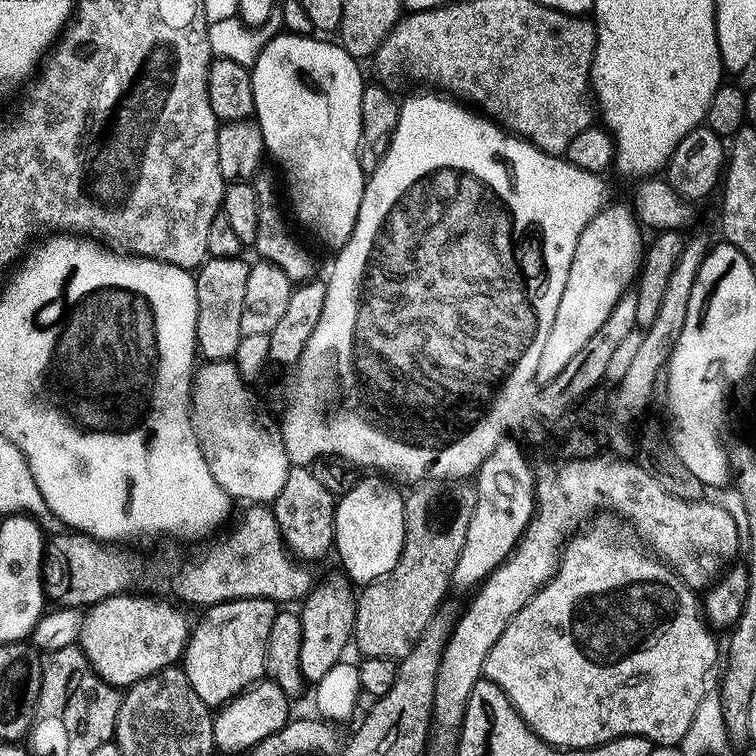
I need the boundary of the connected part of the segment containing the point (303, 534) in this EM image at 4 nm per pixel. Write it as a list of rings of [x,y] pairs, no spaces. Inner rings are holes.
[[[289,467],[286,474],[286,486],[282,486],[282,490],[275,500],[271,501],[270,507],[274,518],[278,522],[278,530],[280,531],[280,537],[284,539],[284,546],[293,557],[299,558],[301,561],[320,560],[327,552],[331,553],[333,551],[336,543],[337,503],[337,497],[332,496],[330,490],[326,490],[326,486],[322,486],[322,482],[318,482],[318,478],[312,473],[311,467]]]

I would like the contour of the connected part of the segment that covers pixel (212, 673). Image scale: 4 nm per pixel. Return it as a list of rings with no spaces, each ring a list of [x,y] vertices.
[[[242,598],[241,600],[227,600],[221,604],[213,604],[203,609],[204,617],[195,621],[191,629],[188,645],[184,647],[182,667],[186,678],[190,678],[190,686],[194,686],[194,694],[202,698],[209,709],[216,710],[239,696],[247,688],[265,679],[268,659],[266,650],[270,642],[270,626],[274,626],[274,618],[278,611],[277,601],[266,598]]]

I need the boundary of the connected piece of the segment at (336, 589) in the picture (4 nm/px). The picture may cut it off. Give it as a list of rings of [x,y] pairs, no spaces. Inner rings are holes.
[[[337,574],[319,584],[320,581],[303,597],[304,609],[298,612],[302,622],[300,669],[308,682],[322,679],[326,673],[334,670],[336,664],[341,663],[343,656],[340,655],[350,648],[353,639],[352,627],[356,617],[357,593],[347,576]]]

